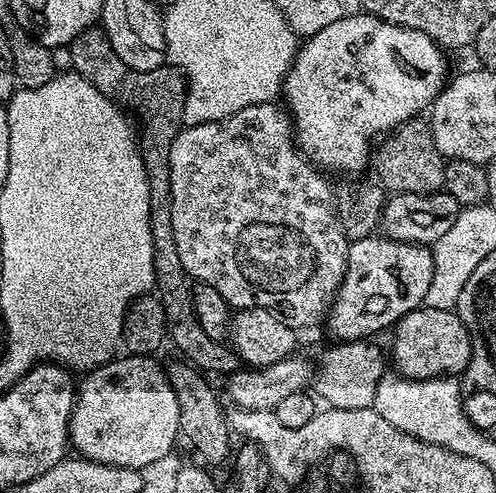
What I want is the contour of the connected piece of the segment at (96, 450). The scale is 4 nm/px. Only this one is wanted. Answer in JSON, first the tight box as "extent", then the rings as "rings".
{"extent":[69,354,179,470],"rings":[[[121,354],[107,364],[94,368],[80,381],[75,392],[69,419],[69,443],[78,457],[100,464],[145,470],[148,464],[157,464],[179,440],[179,402],[164,367],[156,364],[152,355]]]}

